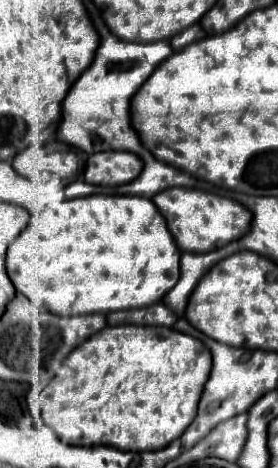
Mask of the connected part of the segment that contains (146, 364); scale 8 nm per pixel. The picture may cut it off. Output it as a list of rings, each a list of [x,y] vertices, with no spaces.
[[[118,325],[104,327],[76,347],[44,389],[42,419],[64,443],[112,445],[126,451],[156,451],[178,439],[194,421],[202,389],[210,377],[212,355],[208,347],[172,327]]]

